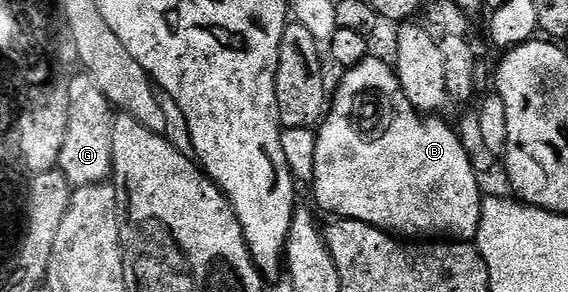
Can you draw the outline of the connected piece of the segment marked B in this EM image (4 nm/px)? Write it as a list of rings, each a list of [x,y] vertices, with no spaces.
[[[376,55],[368,56],[362,63],[358,63],[352,69],[343,74],[340,86],[334,89],[330,97],[330,108],[326,116],[321,120],[316,134],[316,151],[314,161],[314,175],[310,182],[312,193],[316,196],[316,201],[331,216],[345,221],[361,221],[367,225],[374,226],[375,229],[383,229],[385,233],[399,235],[404,239],[447,239],[449,241],[475,242],[476,232],[480,226],[480,216],[482,215],[482,192],[480,193],[481,178],[474,171],[470,163],[470,155],[466,155],[466,147],[462,147],[460,136],[456,134],[455,128],[451,124],[439,121],[439,116],[425,115],[413,107],[410,99],[402,91],[400,81],[396,78],[395,68],[388,65],[382,58]]]

